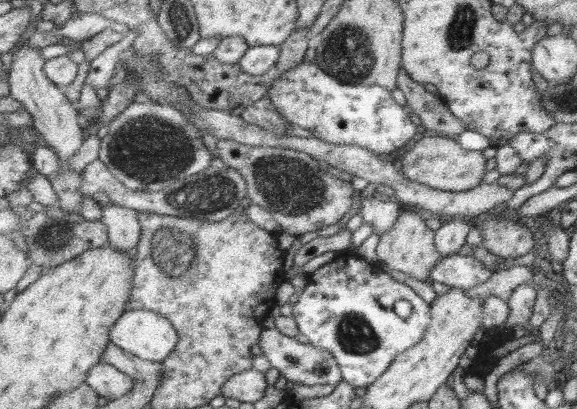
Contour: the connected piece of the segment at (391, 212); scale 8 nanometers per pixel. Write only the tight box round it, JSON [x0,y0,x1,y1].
[359,198,402,237]

